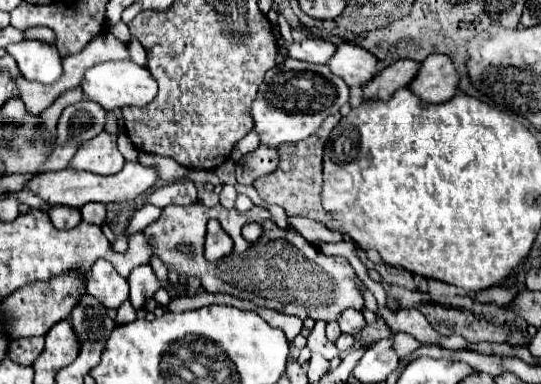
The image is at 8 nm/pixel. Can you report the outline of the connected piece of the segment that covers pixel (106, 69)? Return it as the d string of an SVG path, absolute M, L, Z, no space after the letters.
M108 61L108 63L100 63L94 65L86 71L84 79L82 79L82 89L84 95L90 101L96 101L102 109L112 111L112 109L120 109L120 107L144 107L148 105L158 91L158 85L154 81L154 77L150 75L150 71L146 67L136 65L134 61Z

